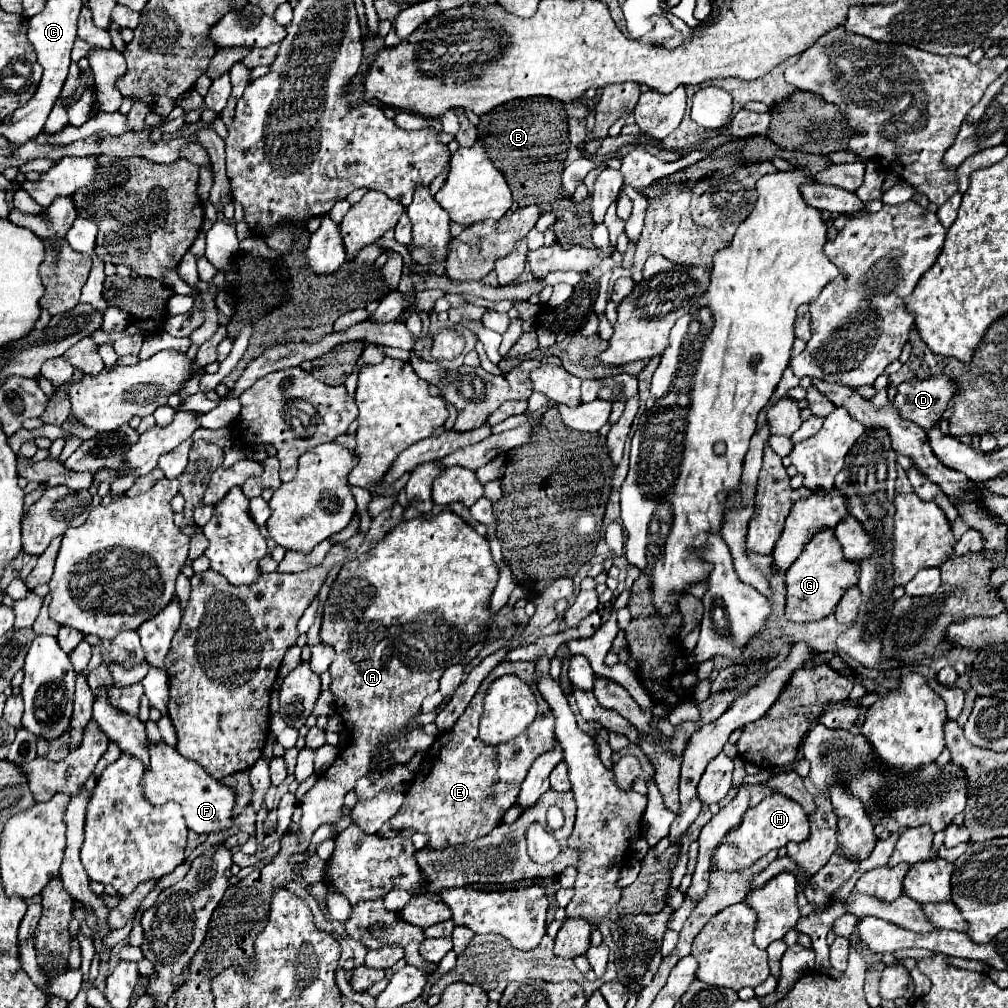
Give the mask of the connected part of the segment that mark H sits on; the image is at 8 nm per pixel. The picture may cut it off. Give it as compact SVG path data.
M770 794L758 806L746 812L740 826L736 826L724 836L722 844L714 854L714 864L718 870L724 872L740 872L752 866L758 858L766 856L770 850L786 846L788 842L804 842L808 834L808 818L802 806L784 794Z

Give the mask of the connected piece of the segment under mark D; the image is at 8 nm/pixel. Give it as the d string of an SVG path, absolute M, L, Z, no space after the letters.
M946 376L902 382L898 386L894 406L902 412L902 418L928 430L938 424L948 400L954 396L952 392L954 382Z

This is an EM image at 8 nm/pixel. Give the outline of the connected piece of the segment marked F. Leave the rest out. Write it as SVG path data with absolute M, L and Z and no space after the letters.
M164 740L158 744L148 742L148 752L150 752L150 766L144 770L142 792L152 806L160 806L166 800L178 802L182 806L186 826L198 834L220 832L232 826L234 792L230 788L226 788L210 774L206 774L206 770L200 768L196 762L180 756L178 750L174 746L168 746Z

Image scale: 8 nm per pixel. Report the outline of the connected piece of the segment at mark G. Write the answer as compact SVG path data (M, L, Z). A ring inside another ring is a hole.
M822 530L822 532L814 534L814 538L804 546L802 554L786 570L786 618L792 620L792 622L814 622L814 620L820 620L820 618L832 614L834 608L836 608L836 604L840 602L842 594L850 586L856 586L856 582L858 582L858 570L860 570L858 564L848 562L848 560L842 558L840 544L834 538L834 532Z

